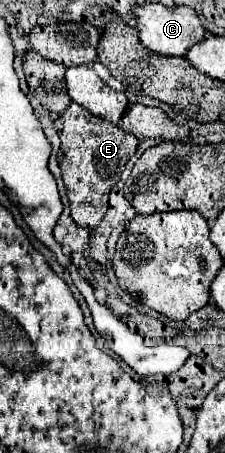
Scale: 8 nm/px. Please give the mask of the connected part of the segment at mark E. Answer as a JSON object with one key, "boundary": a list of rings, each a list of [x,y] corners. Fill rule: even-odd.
{"boundary":[[[72,102],[60,118],[54,122],[54,128],[60,136],[58,164],[62,170],[62,180],[68,190],[72,218],[82,228],[96,228],[108,208],[108,194],[112,186],[120,180],[120,174],[126,162],[134,156],[138,140],[132,134],[126,134],[116,124],[94,118],[86,108]]]}

